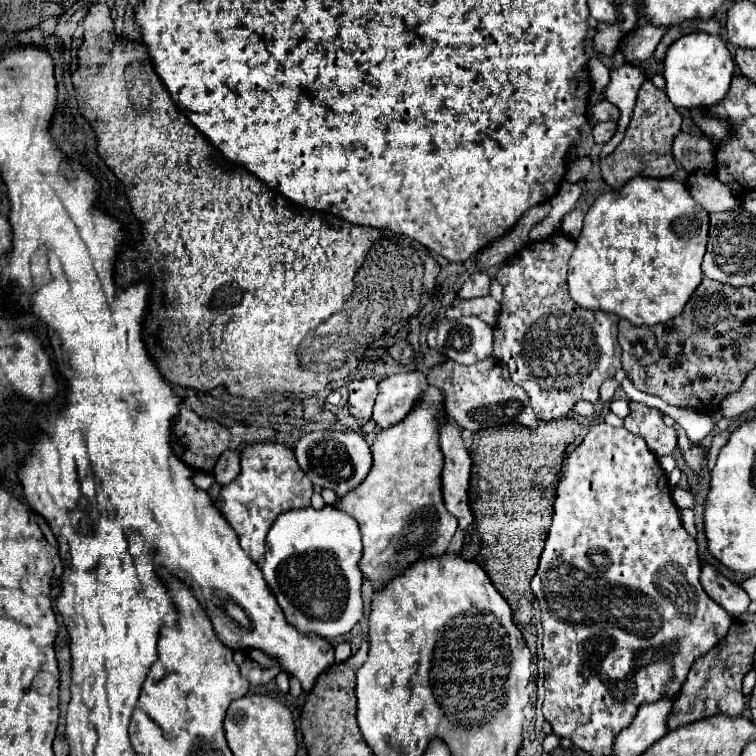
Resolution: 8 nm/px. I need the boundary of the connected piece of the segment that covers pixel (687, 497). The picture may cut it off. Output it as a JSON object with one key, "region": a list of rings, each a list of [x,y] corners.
{"region":[[[676,486],[672,488],[672,499],[678,508],[694,508],[694,494]]]}

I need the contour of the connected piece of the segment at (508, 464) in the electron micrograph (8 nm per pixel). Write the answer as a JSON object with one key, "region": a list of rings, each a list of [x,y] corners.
{"region":[[[574,418],[540,422],[538,428],[534,430],[508,424],[502,428],[486,428],[486,430],[474,432],[472,446],[468,448],[472,458],[470,508],[474,514],[474,524],[472,524],[472,532],[470,528],[464,530],[464,546],[460,550],[460,556],[464,560],[472,560],[482,566],[482,570],[492,580],[494,588],[510,604],[512,620],[520,630],[524,630],[534,620],[534,606],[532,606],[534,594],[530,590],[530,580],[536,574],[538,558],[546,542],[546,532],[550,528],[554,488],[562,472],[560,466],[566,456],[566,448],[578,438],[578,434],[580,434],[580,424]]]}

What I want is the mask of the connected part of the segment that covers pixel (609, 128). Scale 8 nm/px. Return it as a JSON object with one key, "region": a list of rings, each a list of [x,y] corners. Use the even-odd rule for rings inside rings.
{"region":[[[598,122],[592,130],[596,144],[606,144],[616,132],[616,122]]]}

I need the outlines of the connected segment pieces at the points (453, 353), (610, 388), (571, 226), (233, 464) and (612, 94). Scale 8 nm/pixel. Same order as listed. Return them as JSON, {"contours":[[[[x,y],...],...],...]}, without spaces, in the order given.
{"contours":[[[[476,316],[450,322],[442,352],[458,364],[474,364],[492,354],[492,328]]],[[[614,378],[606,380],[606,382],[600,386],[600,402],[604,402],[604,404],[612,402],[612,398],[616,396],[616,390],[618,390],[618,382],[616,382]]],[[[578,208],[572,210],[572,212],[566,214],[566,218],[562,220],[562,232],[564,232],[568,238],[576,240],[576,238],[580,236],[580,230],[582,230],[582,220],[584,220],[584,214],[582,214]]],[[[226,452],[226,456],[214,466],[214,478],[220,486],[230,484],[238,476],[238,456],[240,452]]],[[[624,64],[620,68],[614,68],[610,72],[610,84],[606,88],[606,100],[616,104],[620,108],[620,120],[630,120],[634,104],[636,104],[636,94],[644,82],[644,72],[634,66],[634,64]]]]}

